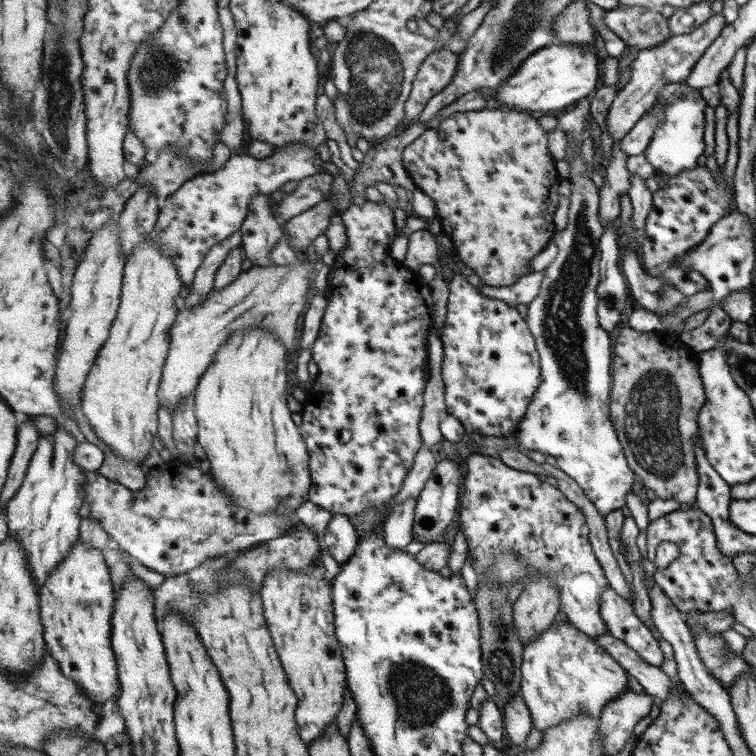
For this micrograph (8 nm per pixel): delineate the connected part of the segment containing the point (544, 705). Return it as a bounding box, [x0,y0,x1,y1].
[522,623,626,733]

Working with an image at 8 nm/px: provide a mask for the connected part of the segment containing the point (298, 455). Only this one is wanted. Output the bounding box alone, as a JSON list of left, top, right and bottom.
[197,327,313,513]

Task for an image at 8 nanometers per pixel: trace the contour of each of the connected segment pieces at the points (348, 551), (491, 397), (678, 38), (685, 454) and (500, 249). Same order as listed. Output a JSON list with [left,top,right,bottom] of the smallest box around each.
[[324,514,360,565],[441,274,542,437],[605,12,727,142],[614,328,707,506],[404,106,565,287]]

